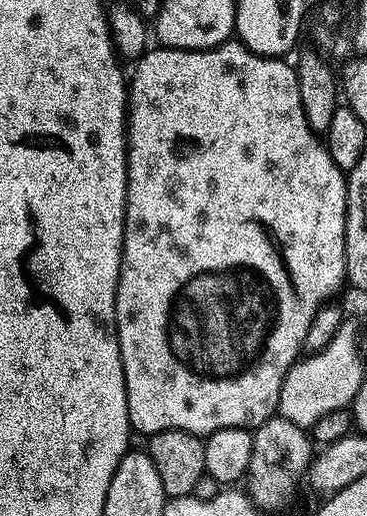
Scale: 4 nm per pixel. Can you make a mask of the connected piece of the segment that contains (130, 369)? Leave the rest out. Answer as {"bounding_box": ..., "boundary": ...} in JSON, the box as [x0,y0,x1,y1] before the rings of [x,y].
{"bounding_box":[116,40,347,436],"boundary":[[[227,40],[213,50],[172,50],[169,48],[147,49],[137,59],[138,71],[128,86],[128,153],[126,167],[128,168],[128,192],[126,193],[126,236],[122,245],[122,271],[118,277],[118,291],[116,292],[116,320],[118,321],[118,343],[120,356],[124,364],[124,380],[126,381],[126,395],[128,396],[128,416],[130,425],[143,436],[149,436],[165,430],[186,430],[189,434],[209,436],[216,430],[240,426],[243,428],[257,428],[272,417],[278,409],[278,397],[281,384],[287,370],[299,357],[298,349],[303,349],[308,328],[312,320],[318,315],[320,307],[327,301],[329,294],[337,292],[346,282],[346,180],[347,175],[332,160],[317,135],[310,129],[308,120],[304,116],[304,104],[300,100],[300,84],[298,71],[293,65],[289,66],[282,58],[262,58],[247,50],[237,40]]]}

